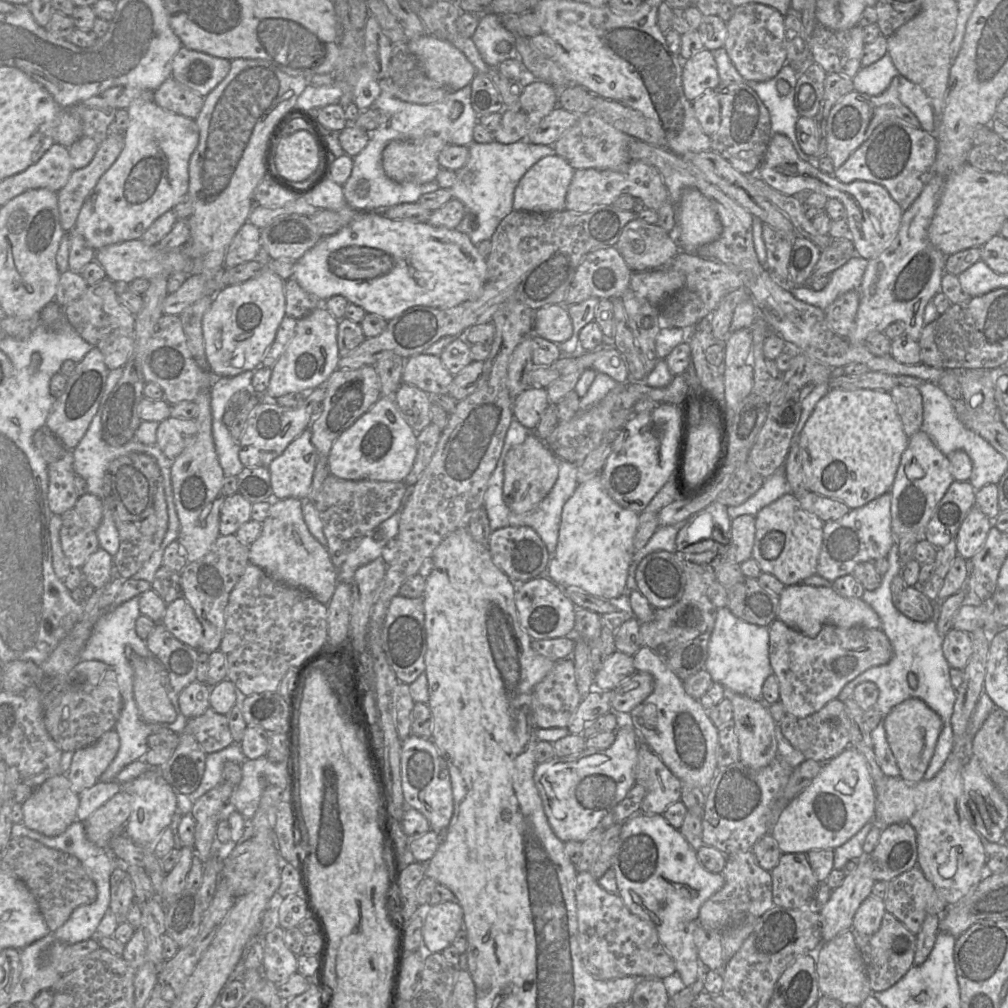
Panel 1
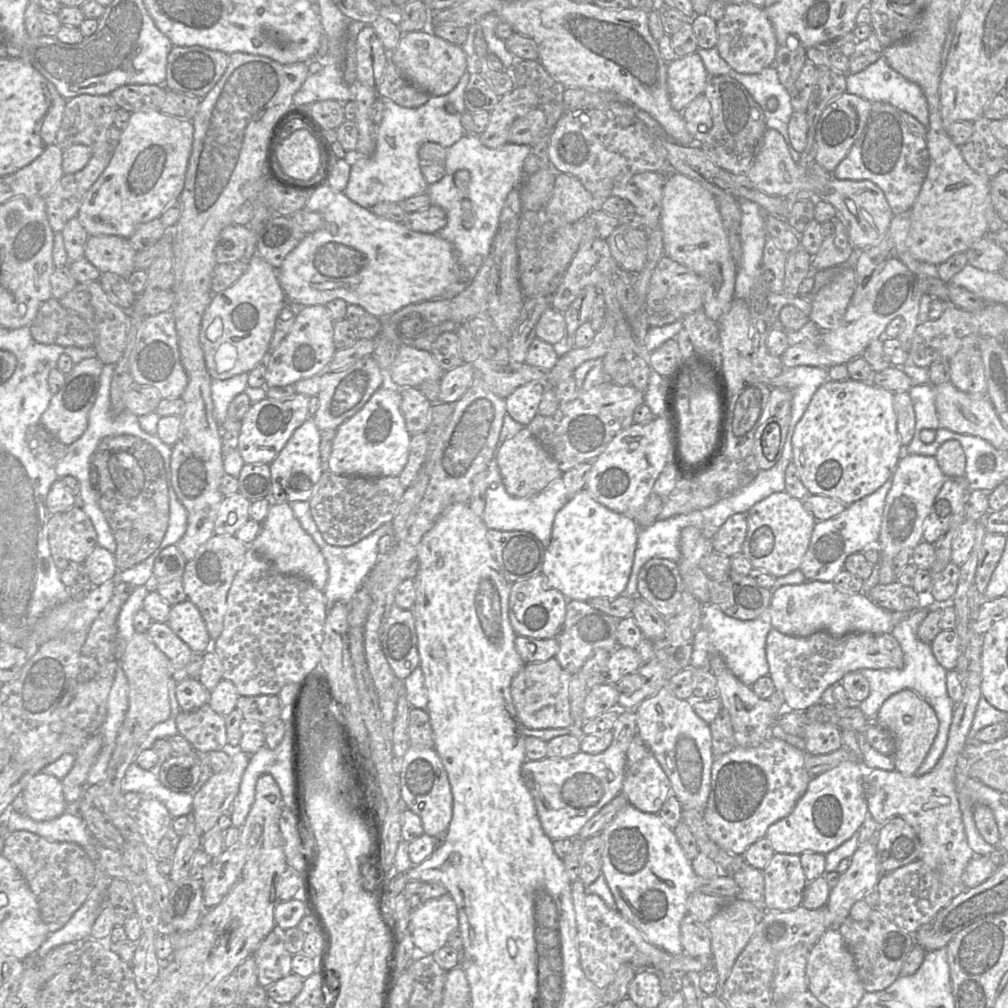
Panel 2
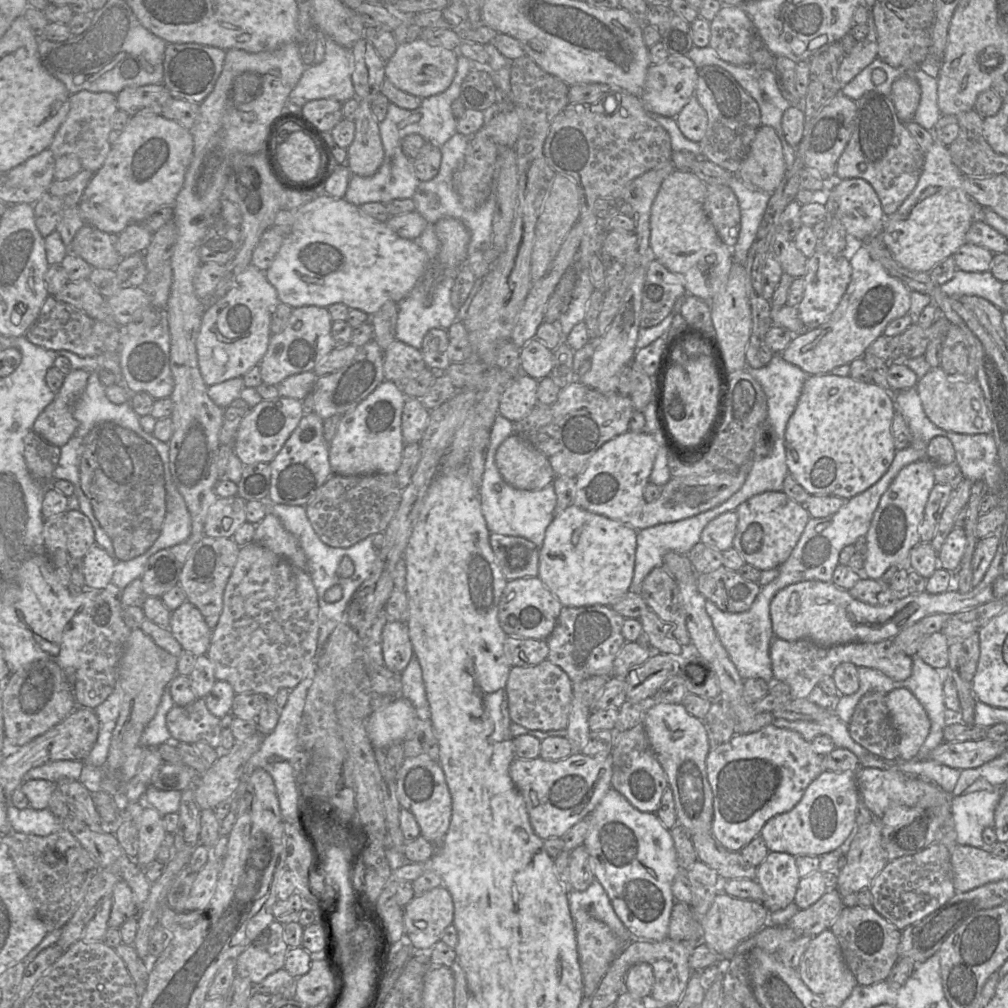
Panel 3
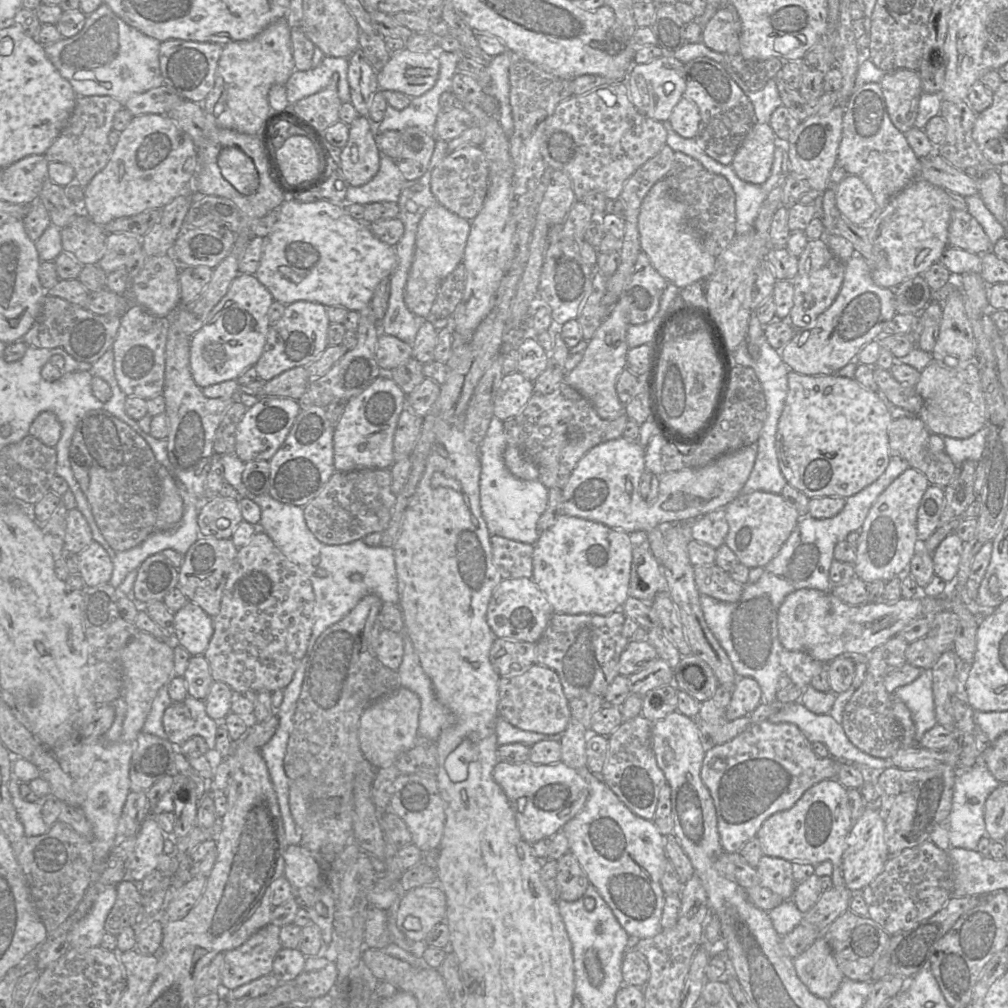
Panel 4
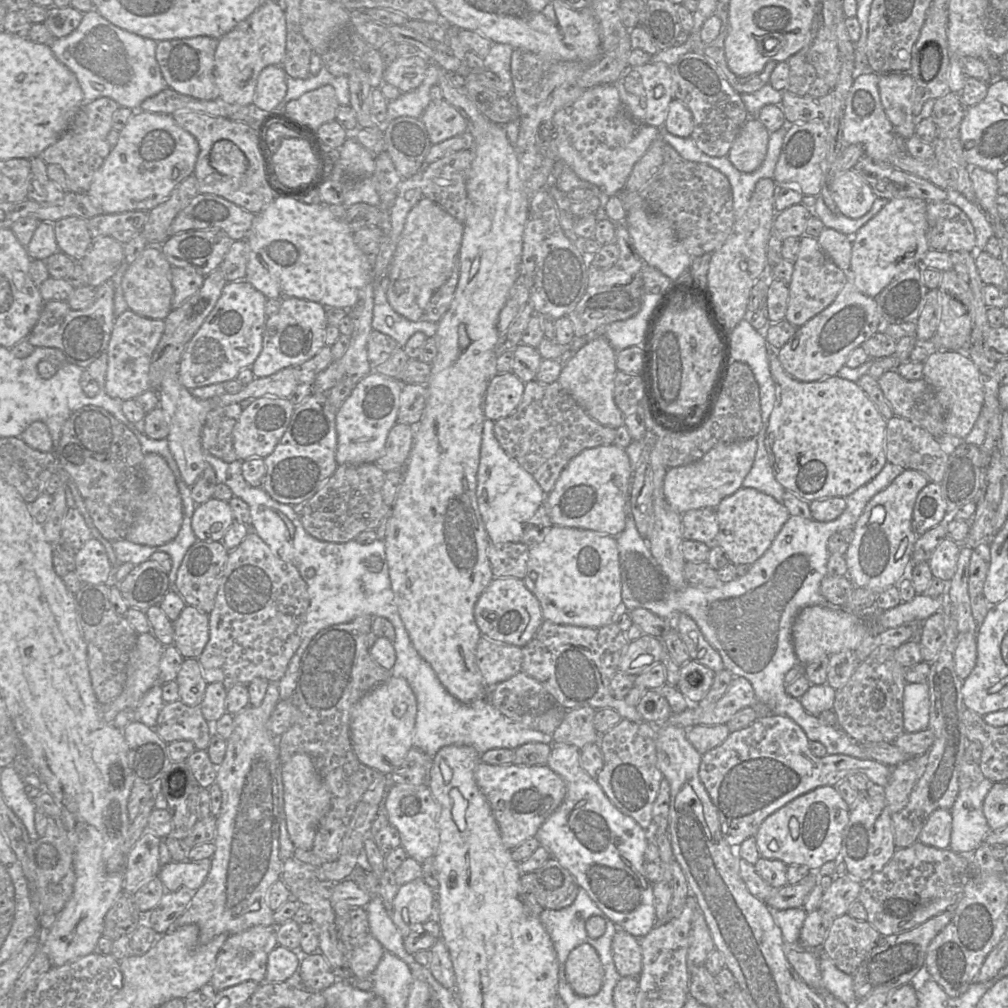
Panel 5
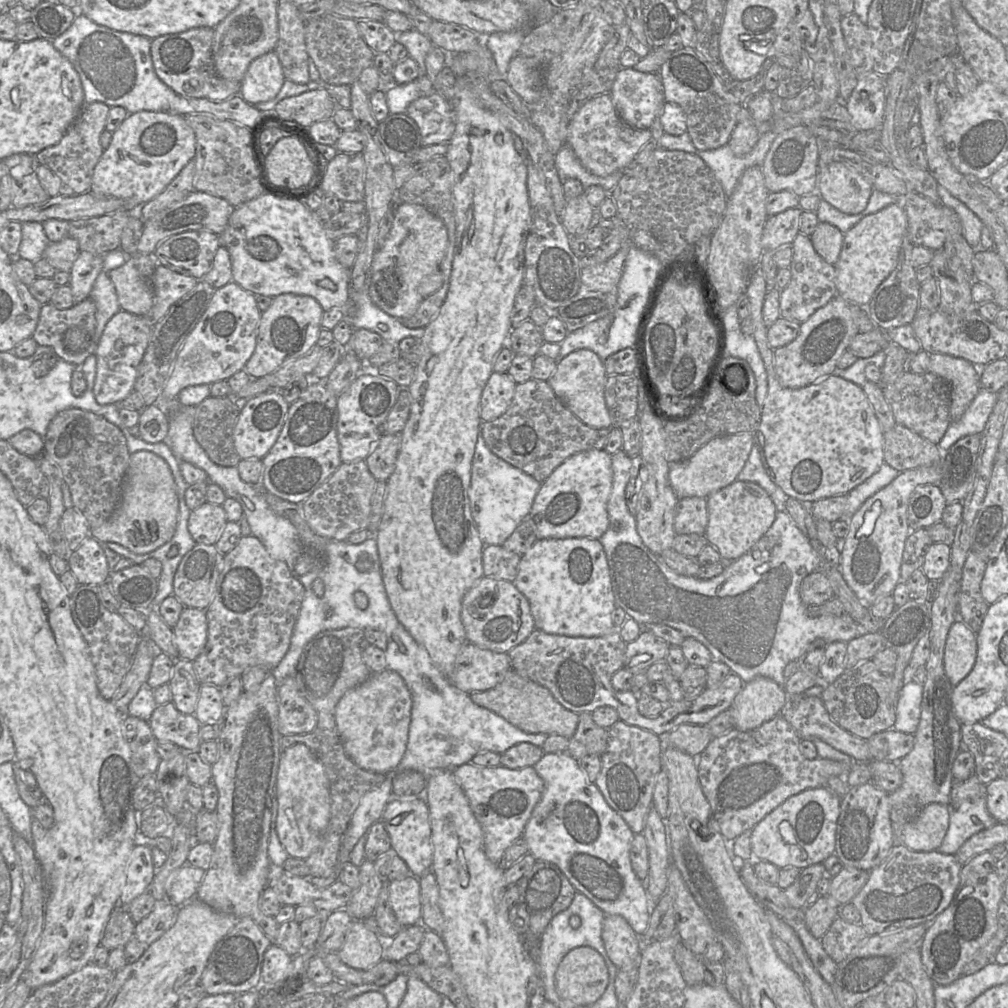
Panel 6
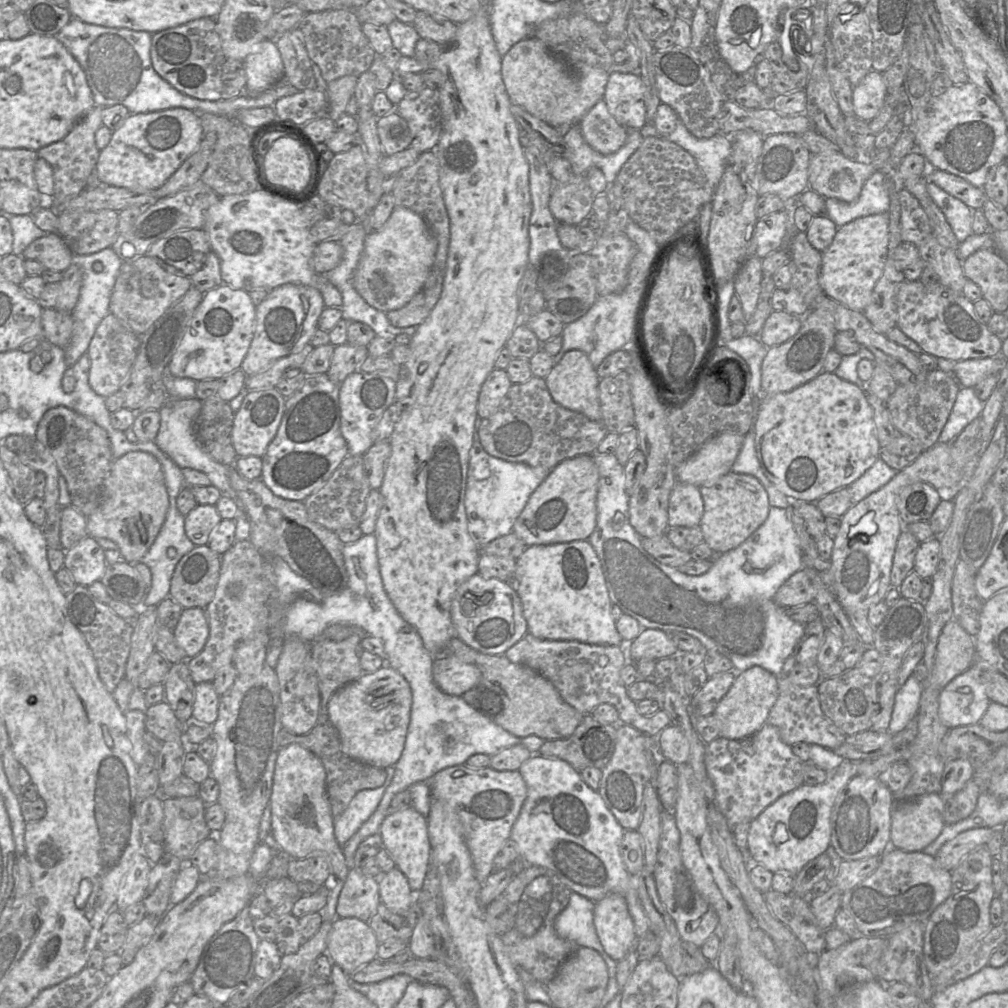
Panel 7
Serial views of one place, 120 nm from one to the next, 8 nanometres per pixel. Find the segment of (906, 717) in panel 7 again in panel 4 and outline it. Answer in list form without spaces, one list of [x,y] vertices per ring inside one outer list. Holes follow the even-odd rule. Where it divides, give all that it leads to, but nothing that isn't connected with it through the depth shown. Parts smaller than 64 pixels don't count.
[[[922,669],[912,683],[899,687],[895,696],[910,710],[915,725],[915,742],[936,724],[931,669]]]

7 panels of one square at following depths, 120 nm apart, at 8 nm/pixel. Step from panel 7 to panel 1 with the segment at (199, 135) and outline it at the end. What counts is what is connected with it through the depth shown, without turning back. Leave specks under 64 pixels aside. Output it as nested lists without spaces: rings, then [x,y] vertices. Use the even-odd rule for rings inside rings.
[[[136,99],[127,111],[129,124],[124,132],[124,148],[84,201],[74,228],[94,250],[140,239],[154,221],[188,194],[189,161],[199,142],[196,121],[161,108],[153,99]]]

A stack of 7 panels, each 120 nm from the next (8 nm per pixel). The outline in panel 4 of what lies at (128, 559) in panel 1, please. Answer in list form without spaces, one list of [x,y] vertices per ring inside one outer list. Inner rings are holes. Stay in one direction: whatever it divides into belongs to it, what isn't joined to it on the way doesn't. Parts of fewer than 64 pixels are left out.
[[[103,409],[87,411],[76,424],[69,462],[101,534],[115,552],[136,547],[156,530],[158,461],[145,439],[128,424]]]

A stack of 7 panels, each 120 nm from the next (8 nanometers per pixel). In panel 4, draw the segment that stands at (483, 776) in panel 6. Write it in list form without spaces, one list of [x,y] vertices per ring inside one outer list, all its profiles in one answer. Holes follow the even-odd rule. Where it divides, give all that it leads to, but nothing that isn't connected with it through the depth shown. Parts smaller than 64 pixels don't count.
[[[499,761],[493,778],[510,802],[521,837],[529,844],[551,838],[560,831],[582,810],[589,795],[586,781],[562,761],[553,764]]]

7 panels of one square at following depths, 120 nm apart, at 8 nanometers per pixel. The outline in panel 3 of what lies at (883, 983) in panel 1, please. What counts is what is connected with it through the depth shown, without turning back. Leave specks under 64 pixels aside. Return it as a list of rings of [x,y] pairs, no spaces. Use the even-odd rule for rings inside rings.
[[[844,907],[829,928],[835,935],[844,960],[859,985],[868,986],[886,981],[899,960],[901,931],[871,907]]]

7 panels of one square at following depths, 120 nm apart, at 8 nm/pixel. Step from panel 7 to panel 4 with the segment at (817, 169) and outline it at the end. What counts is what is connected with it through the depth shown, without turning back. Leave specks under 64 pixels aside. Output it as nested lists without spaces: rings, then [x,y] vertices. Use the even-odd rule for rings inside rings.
[[[846,175],[836,193],[836,206],[842,215],[856,225],[865,223],[877,209],[867,185],[856,175]]]

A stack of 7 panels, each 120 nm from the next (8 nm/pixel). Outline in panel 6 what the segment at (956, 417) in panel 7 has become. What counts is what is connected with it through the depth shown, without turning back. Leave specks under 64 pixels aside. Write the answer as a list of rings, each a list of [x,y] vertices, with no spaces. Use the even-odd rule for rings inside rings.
[[[980,388],[962,417],[958,421],[949,424],[947,431],[937,444],[939,449],[946,452],[962,437],[970,434],[981,434],[996,401],[997,393]]]

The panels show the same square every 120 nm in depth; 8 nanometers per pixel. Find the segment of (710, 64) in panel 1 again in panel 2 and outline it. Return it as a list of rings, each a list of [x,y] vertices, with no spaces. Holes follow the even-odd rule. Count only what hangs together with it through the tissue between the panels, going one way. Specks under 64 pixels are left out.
[[[696,52],[683,57],[677,56],[669,62],[667,85],[672,108],[682,112],[692,100],[704,93],[709,77]]]

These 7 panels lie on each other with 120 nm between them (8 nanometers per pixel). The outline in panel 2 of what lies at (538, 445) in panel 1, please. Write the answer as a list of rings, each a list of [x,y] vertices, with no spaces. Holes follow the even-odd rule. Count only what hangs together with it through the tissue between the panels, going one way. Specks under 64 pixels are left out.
[[[526,427],[502,444],[497,454],[497,463],[506,491],[514,497],[536,495],[563,474],[549,451]]]

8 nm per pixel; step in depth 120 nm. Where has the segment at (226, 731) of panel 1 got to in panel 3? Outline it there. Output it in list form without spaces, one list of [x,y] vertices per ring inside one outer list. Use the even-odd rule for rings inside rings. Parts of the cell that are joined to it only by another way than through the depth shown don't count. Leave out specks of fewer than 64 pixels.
[[[197,698],[186,706],[174,705],[166,715],[173,742],[205,741],[213,748],[221,746],[220,721],[208,710],[204,698]]]

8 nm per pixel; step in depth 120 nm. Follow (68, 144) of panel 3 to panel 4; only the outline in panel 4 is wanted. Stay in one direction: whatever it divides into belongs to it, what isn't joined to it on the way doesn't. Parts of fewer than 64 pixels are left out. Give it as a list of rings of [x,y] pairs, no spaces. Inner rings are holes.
[[[111,96],[78,97],[66,125],[44,154],[47,160],[70,165],[75,171],[75,183],[85,189],[112,155],[113,148],[109,145],[108,135],[113,130],[114,116],[121,108],[122,104]]]

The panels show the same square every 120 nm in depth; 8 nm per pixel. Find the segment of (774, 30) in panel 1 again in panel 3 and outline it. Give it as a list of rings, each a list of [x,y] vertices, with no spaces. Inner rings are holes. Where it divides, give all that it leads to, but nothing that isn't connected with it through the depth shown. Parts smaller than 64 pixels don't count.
[[[722,6],[710,21],[710,41],[718,56],[731,64],[752,64],[751,42],[755,28],[749,16],[740,8]]]

